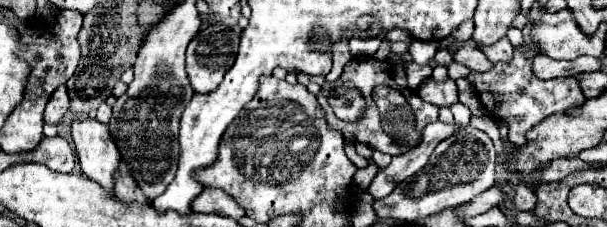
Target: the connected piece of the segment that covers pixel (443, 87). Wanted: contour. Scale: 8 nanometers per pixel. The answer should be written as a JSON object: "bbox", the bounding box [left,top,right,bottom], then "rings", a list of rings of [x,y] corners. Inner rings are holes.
{"bbox":[418,80,458,108],"rings":[[[428,80],[428,82],[420,84],[418,96],[428,98],[430,104],[436,104],[440,108],[444,108],[444,106],[450,108],[452,104],[458,102],[458,88],[456,88],[454,80],[446,80],[446,82]]]}

